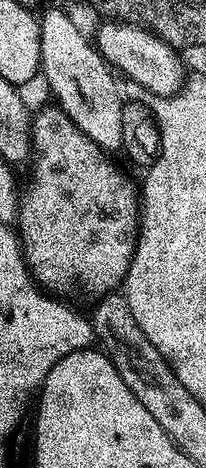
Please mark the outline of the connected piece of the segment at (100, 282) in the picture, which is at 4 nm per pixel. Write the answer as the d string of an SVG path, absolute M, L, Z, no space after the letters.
M45 107L35 114L32 140L36 171L28 194L25 192L20 202L18 233L33 276L41 286L49 287L62 284L64 273L73 273L92 285L96 295L119 290L132 262L140 231L138 205L132 202L127 183L112 166L109 154L91 141L59 107Z

